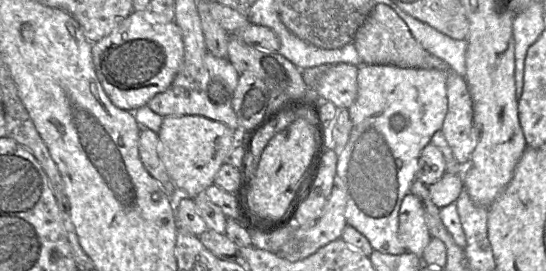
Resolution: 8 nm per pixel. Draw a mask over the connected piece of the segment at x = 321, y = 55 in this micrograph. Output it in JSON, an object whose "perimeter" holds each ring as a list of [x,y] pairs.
{"perimeter":[[[274,26],[275,33],[280,39],[280,48],[278,52],[286,57],[289,61],[291,61],[294,65],[296,65],[300,70],[305,70],[307,68],[316,67],[319,65],[334,65],[339,63],[351,64],[358,67],[357,74],[357,97],[355,102],[348,108],[349,116],[352,122],[352,128],[350,132],[350,136],[347,144],[344,148],[339,150],[338,159],[336,165],[336,184],[340,185],[343,188],[347,195],[347,204],[345,210],[345,218],[346,223],[354,227],[357,231],[363,234],[370,242],[370,245],[373,250],[379,251],[385,254],[398,255],[407,252],[400,235],[398,233],[399,226],[399,210],[402,203],[403,198],[410,191],[410,187],[412,182],[416,179],[416,173],[418,169],[418,162],[420,158],[420,154],[423,148],[430,142],[434,133],[438,130],[441,130],[443,125],[447,107],[448,107],[448,99],[447,99],[447,71],[435,69],[435,68],[405,68],[398,67],[395,65],[371,65],[371,64],[363,64],[362,60],[354,46],[353,43],[349,43],[338,49],[322,49],[313,44],[310,44],[297,36],[291,33],[288,29]]]}

